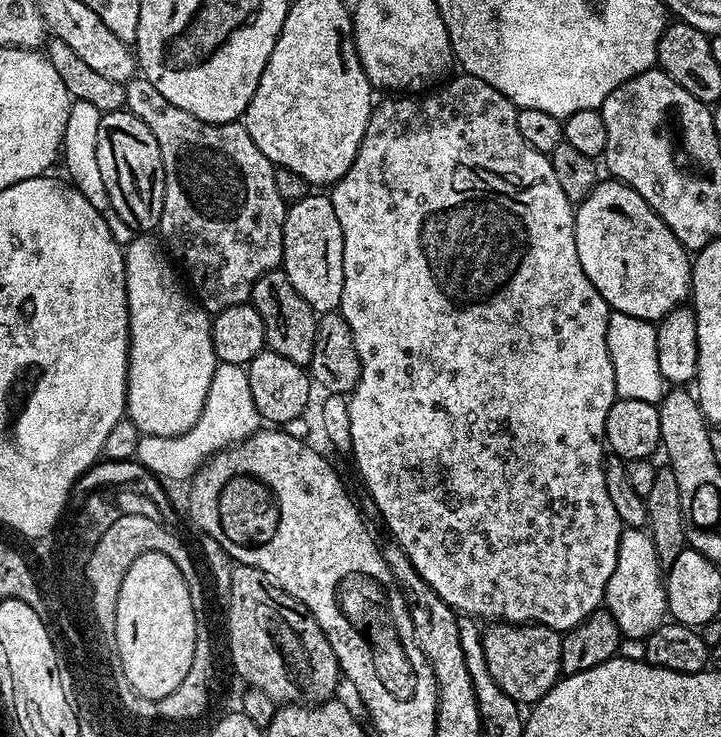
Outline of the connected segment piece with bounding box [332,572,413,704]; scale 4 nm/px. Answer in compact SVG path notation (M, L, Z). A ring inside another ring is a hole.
M344 572L344 576L332 584L332 604L336 604L336 612L344 616L344 624L356 632L356 640L368 648L368 660L372 660L376 676L380 676L384 684L396 684L396 688L400 688L392 700L400 700L400 704L404 704L404 700L408 700L408 696L413 693L413 672L408 672L412 660L409 654L404 653L400 636L396 633L397 625L388 613L386 588L376 580L368 580L364 572Z

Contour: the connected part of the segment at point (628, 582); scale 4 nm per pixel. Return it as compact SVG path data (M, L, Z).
M625 528L618 542L618 562L604 591L603 607L614 618L621 637L644 640L668 616L666 576L651 535L644 528Z

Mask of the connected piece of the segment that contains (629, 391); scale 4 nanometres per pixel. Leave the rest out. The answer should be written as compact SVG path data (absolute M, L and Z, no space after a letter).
M612 312L606 326L606 346L610 350L610 362L614 362L616 395L621 400L635 398L638 402L661 403L666 382L658 370L657 325L650 320L634 318L630 314Z

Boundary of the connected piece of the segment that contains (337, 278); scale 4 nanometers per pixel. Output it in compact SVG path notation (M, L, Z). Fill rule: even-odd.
M310 194L285 211L282 270L313 312L339 309L344 285L344 243L338 214L334 214L334 206L327 195Z

